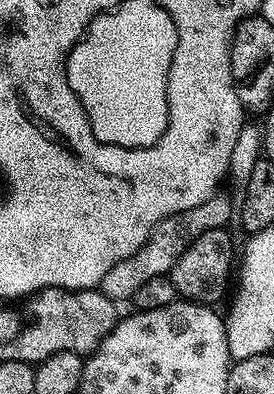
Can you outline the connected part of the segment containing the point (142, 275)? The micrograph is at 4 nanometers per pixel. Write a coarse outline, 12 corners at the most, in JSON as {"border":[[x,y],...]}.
{"border":[[224,194],[159,222],[134,256],[101,279],[114,302],[168,276],[200,235],[225,228]]}

